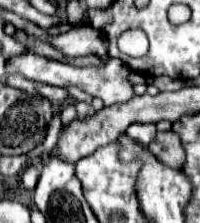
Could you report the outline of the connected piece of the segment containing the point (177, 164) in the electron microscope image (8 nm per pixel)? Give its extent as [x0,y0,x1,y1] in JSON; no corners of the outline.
[148,131,184,169]

